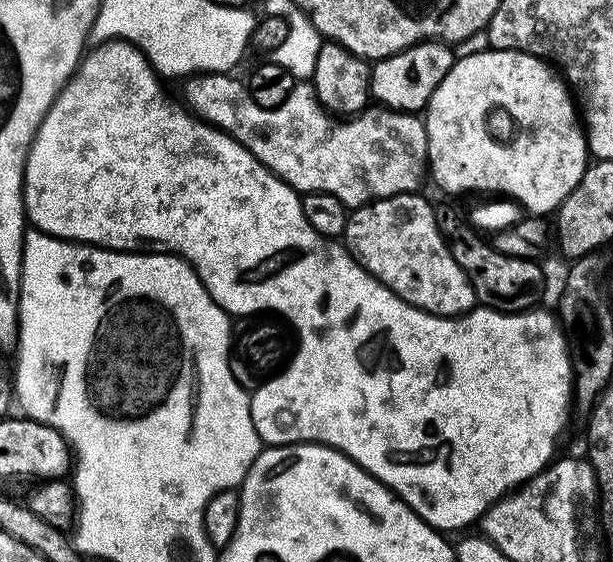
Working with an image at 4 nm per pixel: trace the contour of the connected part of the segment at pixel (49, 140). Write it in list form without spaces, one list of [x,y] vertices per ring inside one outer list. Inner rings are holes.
[[[105,41],[96,44],[94,48],[95,50],[93,50],[92,53],[90,50],[90,52],[80,60],[79,67],[75,70],[75,74],[72,75],[71,80],[64,85],[59,96],[55,98],[55,101],[51,105],[51,109],[47,112],[46,117],[43,118],[43,122],[39,124],[39,133],[41,135],[37,135],[33,138],[31,141],[31,148],[27,150],[27,164],[23,170],[23,207],[25,216],[28,222],[30,222],[38,232],[48,233],[51,237],[57,237],[65,241],[86,243],[92,246],[99,246],[105,250],[158,251],[160,253],[178,254],[194,266],[200,279],[203,281],[204,287],[207,289],[207,293],[228,315],[235,315],[235,313],[259,313],[262,309],[272,309],[273,312],[280,313],[285,320],[291,321],[292,327],[295,328],[296,335],[299,336],[299,346],[297,346],[296,349],[294,346],[293,356],[286,362],[285,368],[282,371],[276,372],[274,375],[266,378],[266,380],[250,394],[251,418],[255,424],[255,430],[257,431],[260,442],[266,443],[271,447],[277,445],[294,445],[296,443],[318,443],[320,445],[329,445],[333,449],[338,449],[339,452],[345,454],[346,457],[351,457],[355,460],[366,473],[372,473],[372,475],[374,475],[382,485],[386,485],[392,493],[402,497],[406,505],[408,505],[425,524],[431,525],[433,528],[440,531],[448,531],[447,529],[463,529],[466,525],[473,524],[474,521],[476,524],[491,505],[495,505],[512,491],[518,490],[520,487],[526,485],[532,477],[535,477],[551,464],[553,458],[556,456],[555,444],[558,443],[559,436],[562,435],[563,428],[567,425],[567,408],[570,410],[573,405],[573,370],[571,368],[569,337],[565,332],[564,326],[557,320],[554,312],[546,313],[543,307],[536,307],[522,313],[502,313],[499,309],[476,307],[472,309],[471,312],[464,313],[461,317],[438,317],[432,313],[424,313],[422,309],[418,309],[415,305],[411,305],[407,301],[402,301],[393,290],[389,287],[385,287],[378,279],[372,277],[338,240],[330,237],[322,237],[321,234],[311,226],[309,219],[305,219],[305,211],[303,210],[300,194],[292,189],[290,185],[285,184],[275,173],[270,173],[245,146],[241,143],[237,143],[237,139],[233,139],[227,133],[222,133],[220,129],[216,129],[214,125],[209,125],[205,121],[200,121],[194,113],[184,108],[178,100],[176,100],[177,102],[170,101],[170,99],[163,94],[162,87],[159,86],[159,84],[161,84],[159,74],[151,68],[151,62],[148,61],[146,55],[142,53],[138,47],[130,45],[127,41]]]

